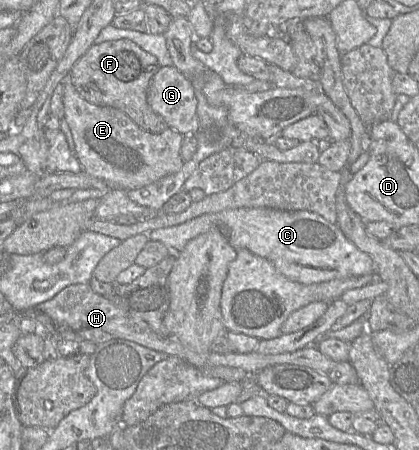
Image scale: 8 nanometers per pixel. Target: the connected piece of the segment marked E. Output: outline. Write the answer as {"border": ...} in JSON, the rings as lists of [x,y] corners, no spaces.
{"border":[[[70,74],[63,80],[63,87],[64,118],[73,136],[74,154],[87,174],[105,181],[110,189],[130,191],[174,174],[183,167],[182,134],[169,127],[159,134],[150,133],[121,110],[86,101],[71,83]]]}

